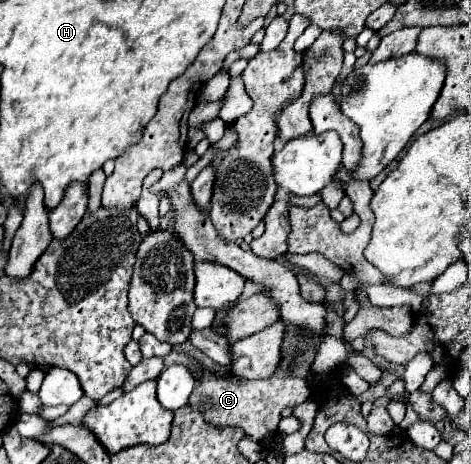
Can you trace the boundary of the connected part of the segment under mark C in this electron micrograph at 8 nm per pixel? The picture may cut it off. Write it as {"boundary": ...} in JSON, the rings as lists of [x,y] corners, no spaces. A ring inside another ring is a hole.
{"boundary":[[[191,359],[197,367],[197,387],[189,397],[189,407],[199,409],[203,417],[213,425],[237,425],[251,437],[255,443],[271,443],[271,435],[277,433],[277,425],[281,421],[281,411],[285,407],[297,407],[305,399],[311,397],[311,389],[307,387],[305,379],[291,377],[271,377],[271,379],[237,379],[233,375],[221,375],[199,365]]]}

